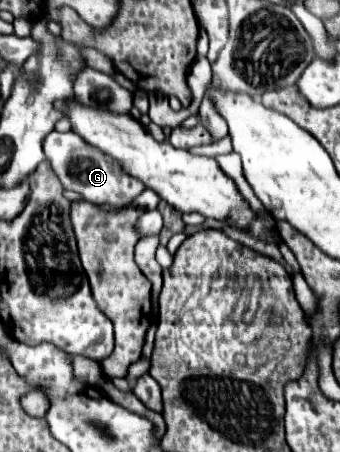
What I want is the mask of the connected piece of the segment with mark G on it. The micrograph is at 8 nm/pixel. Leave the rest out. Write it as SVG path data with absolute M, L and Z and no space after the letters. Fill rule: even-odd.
M52 130L44 140L44 154L46 154L46 160L52 164L52 170L60 178L64 190L74 190L92 204L128 206L140 192L146 190L146 186L138 182L138 178L126 174L126 170L122 170L122 166L118 166L114 158L90 146L84 138L80 138L72 130L70 132Z

